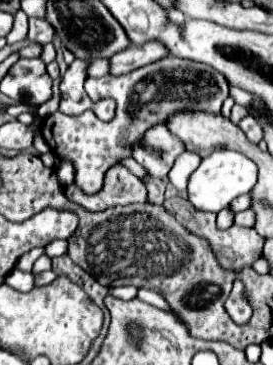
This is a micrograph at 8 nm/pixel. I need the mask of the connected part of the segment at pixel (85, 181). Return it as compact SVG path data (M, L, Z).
M173 55L119 77L89 77L85 81L85 91L91 101L99 101L105 97L113 99L117 103L115 117L111 121L101 121L91 109L77 117L57 111L41 121L41 133L51 151L59 159L65 159L73 165L75 185L89 195L101 191L105 183L105 173L111 167L119 165L123 157L131 157L133 147L143 143L147 129L165 123L171 115L181 111L219 113L223 101L229 97L225 77L213 67Z

